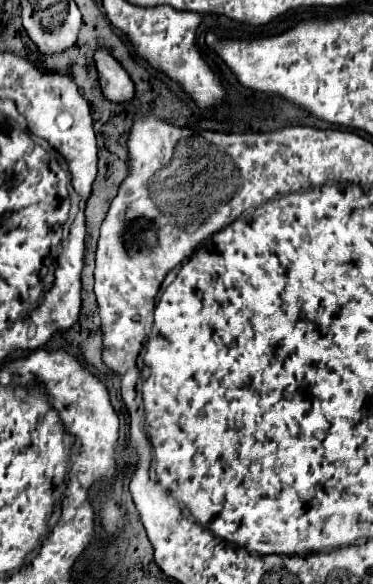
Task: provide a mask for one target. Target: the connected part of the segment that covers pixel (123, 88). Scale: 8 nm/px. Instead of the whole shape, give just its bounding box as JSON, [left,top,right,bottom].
[95,49,135,103]

